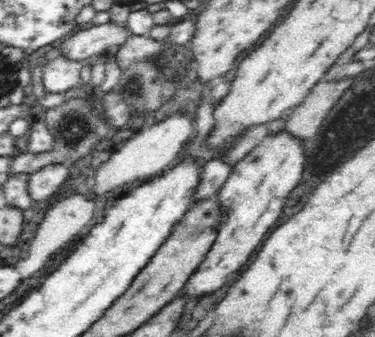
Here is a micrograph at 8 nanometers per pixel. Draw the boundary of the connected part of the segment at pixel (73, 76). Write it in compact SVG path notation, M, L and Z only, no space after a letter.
M57 57L43 66L44 90L54 96L66 93L70 88L80 86L80 68L83 62L70 61L66 57Z

